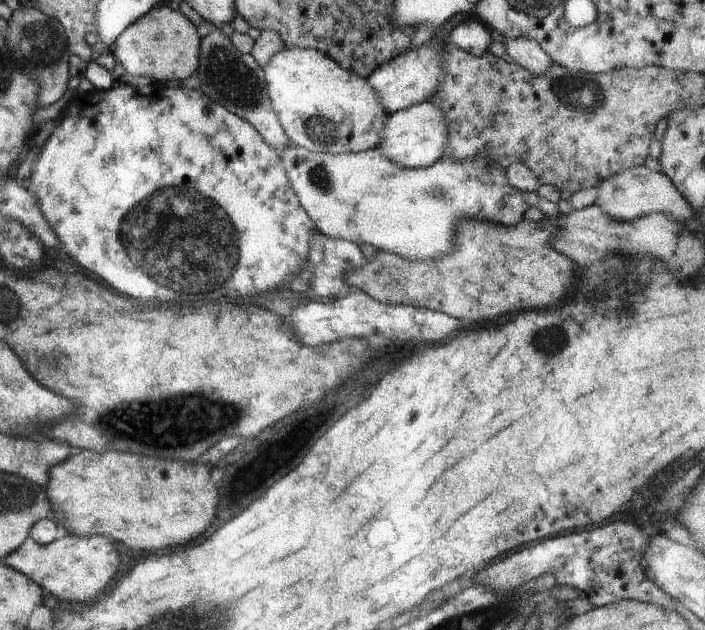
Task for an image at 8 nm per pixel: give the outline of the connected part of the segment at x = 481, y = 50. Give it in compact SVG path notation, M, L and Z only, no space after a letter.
M476 19L462 22L450 34L451 42L473 56L482 56L489 51L492 42L490 29Z

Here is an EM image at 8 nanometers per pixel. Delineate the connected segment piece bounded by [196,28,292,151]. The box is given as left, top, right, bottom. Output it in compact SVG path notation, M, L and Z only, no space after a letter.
M214 29L201 40L197 68L200 90L211 101L249 122L258 134L276 150L292 146L290 138L280 124L278 115L271 105L263 68L251 54L242 54L232 44L231 38L221 29Z

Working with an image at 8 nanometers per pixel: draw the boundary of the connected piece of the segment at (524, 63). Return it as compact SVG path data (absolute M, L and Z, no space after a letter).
M526 37L507 38L504 47L514 62L532 75L548 73L548 70L553 66L550 56L535 40Z

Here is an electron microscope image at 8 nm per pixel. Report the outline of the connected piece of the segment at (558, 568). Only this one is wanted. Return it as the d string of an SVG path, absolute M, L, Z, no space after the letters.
M606 522L582 532L556 535L542 540L532 548L518 550L504 560L478 572L474 584L482 582L493 591L508 592L527 581L538 579L546 573L553 574L556 582L577 588L579 598L586 597L594 606L611 605L622 599L643 603L654 603L667 611L675 611L672 597L651 580L641 567L643 550L649 548L653 531L642 529L633 522Z

